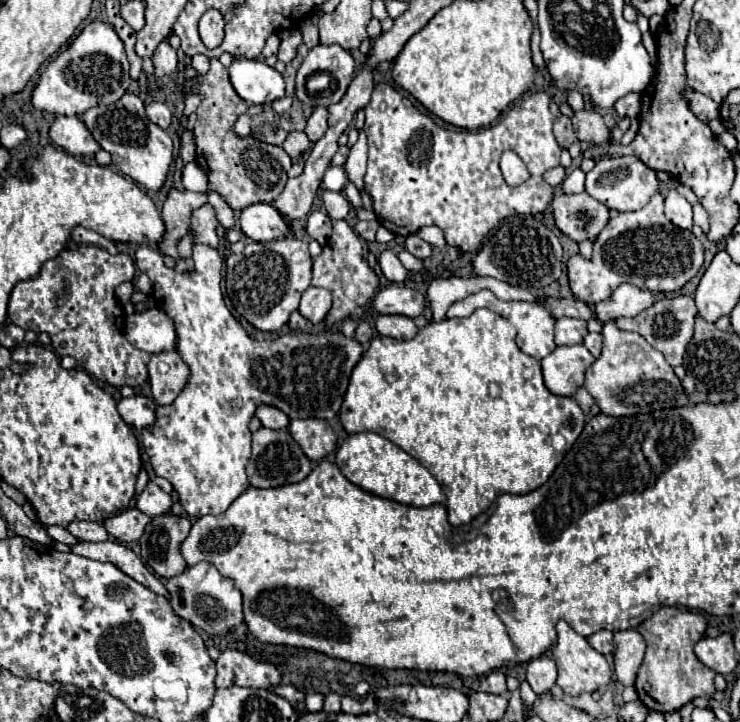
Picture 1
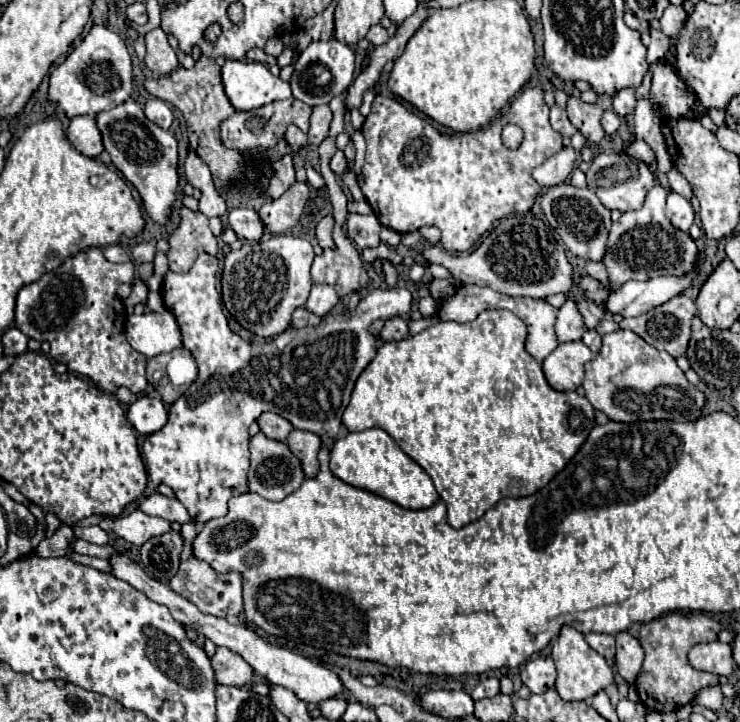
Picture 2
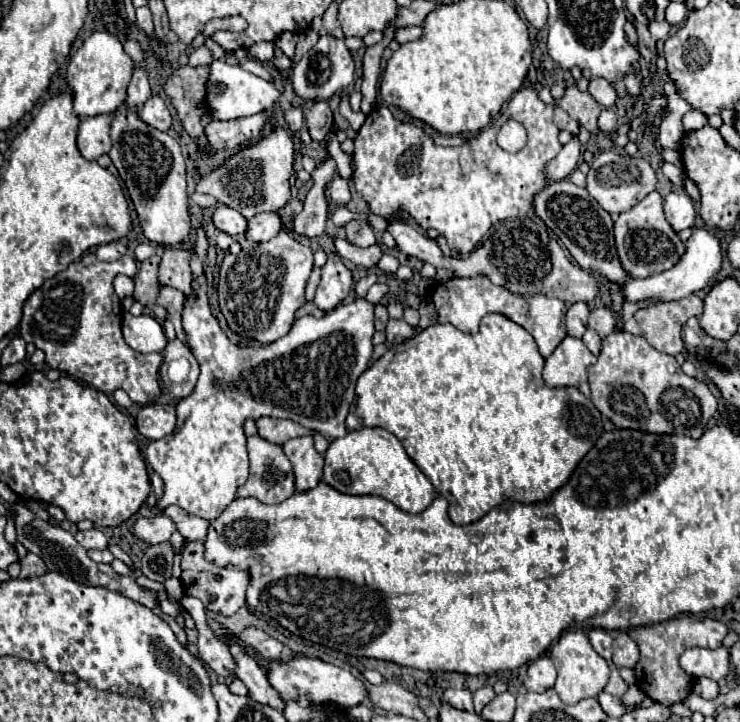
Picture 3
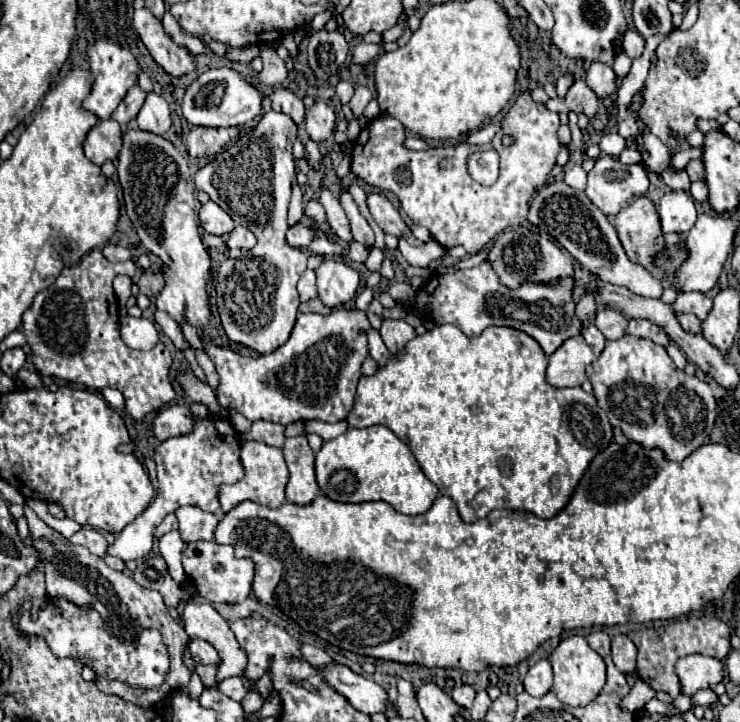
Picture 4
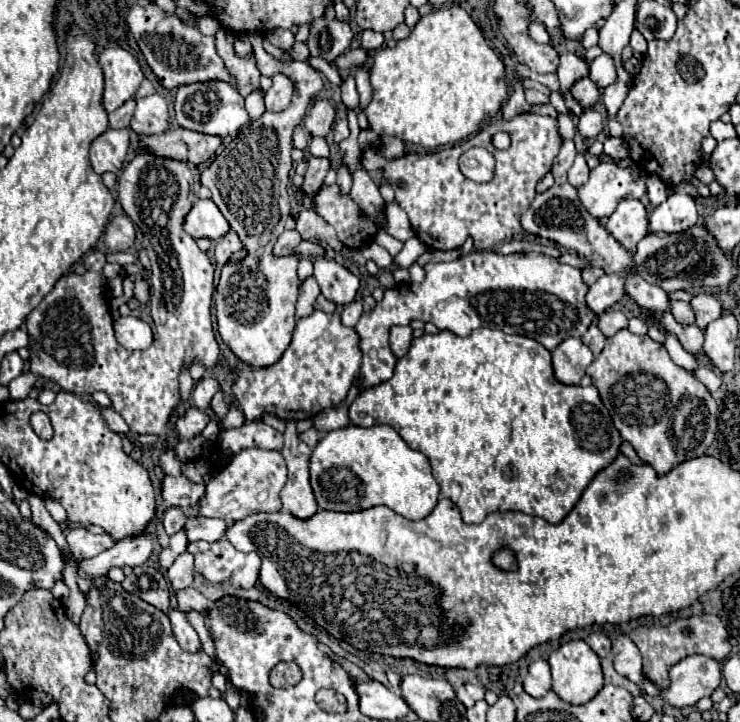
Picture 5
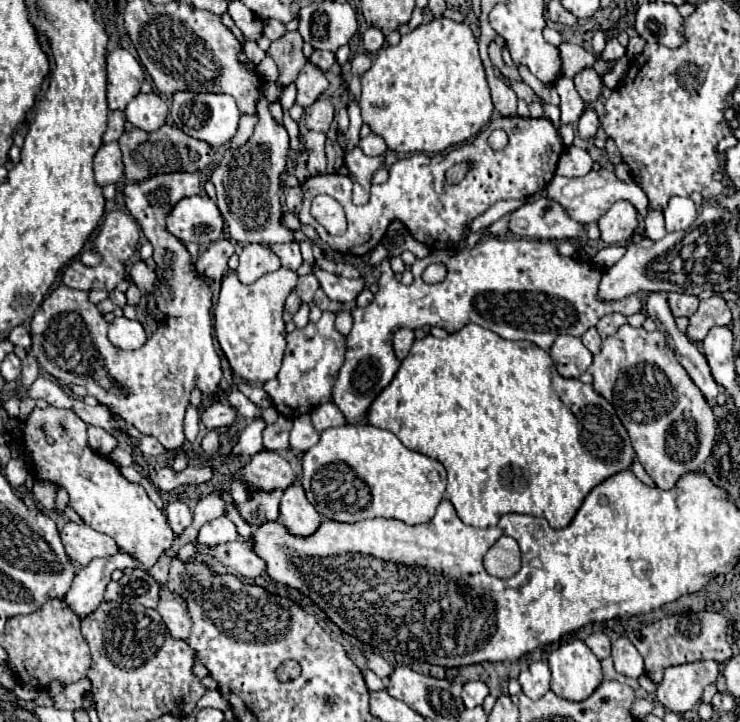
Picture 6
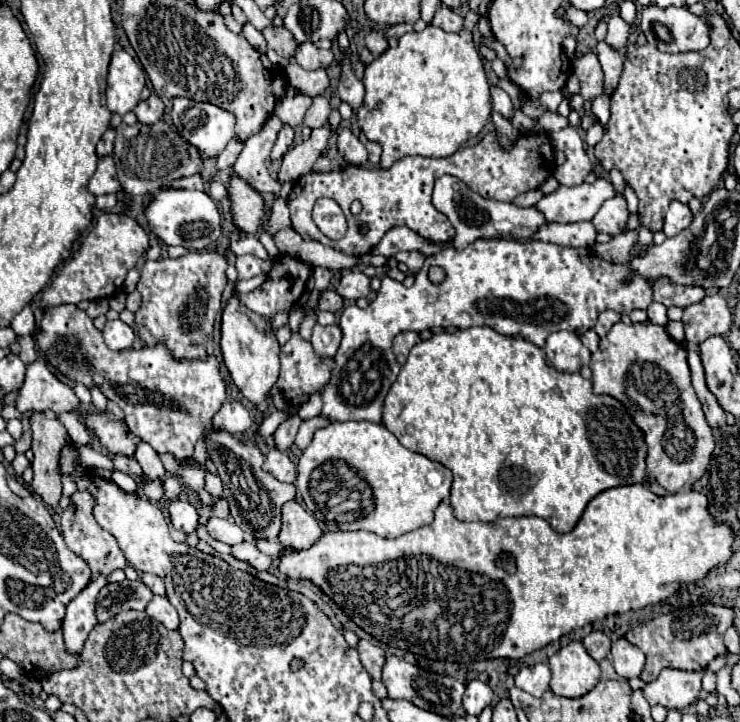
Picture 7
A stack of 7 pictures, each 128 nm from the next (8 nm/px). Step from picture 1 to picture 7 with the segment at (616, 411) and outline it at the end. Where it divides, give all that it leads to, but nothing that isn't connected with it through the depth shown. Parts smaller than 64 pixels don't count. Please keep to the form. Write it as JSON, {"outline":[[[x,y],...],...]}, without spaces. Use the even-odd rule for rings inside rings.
{"outline":[[[618,322],[606,334],[602,348],[592,354],[592,384],[596,394],[608,394],[628,408],[648,444],[648,474],[666,490],[680,492],[702,478],[714,450],[712,428],[690,382],[686,348],[674,342],[664,326],[650,322]]]}

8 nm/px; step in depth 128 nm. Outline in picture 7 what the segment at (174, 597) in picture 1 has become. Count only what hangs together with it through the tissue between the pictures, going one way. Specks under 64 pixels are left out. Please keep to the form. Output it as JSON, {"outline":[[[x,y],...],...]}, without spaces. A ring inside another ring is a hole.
{"outline":[[[248,540],[242,542],[242,544],[232,546],[232,556],[234,556],[236,560],[240,560],[240,562],[250,564],[250,566],[256,568],[258,572],[268,570],[270,564],[272,564],[272,558],[266,556],[266,554],[262,554],[262,552],[260,552],[252,542],[248,542]]]}

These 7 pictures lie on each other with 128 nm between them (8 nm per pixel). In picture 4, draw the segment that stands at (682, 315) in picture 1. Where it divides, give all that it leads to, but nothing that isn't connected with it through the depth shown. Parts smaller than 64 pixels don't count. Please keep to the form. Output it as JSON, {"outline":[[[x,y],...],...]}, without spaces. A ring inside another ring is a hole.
{"outline":[[[680,292],[676,298],[676,316],[682,316],[686,312],[708,316],[712,308],[712,300],[702,292]],[[630,318],[628,334],[640,336],[640,338],[648,338],[648,340],[660,344],[660,346],[668,346],[670,344],[670,338],[664,332],[664,328],[660,328],[658,324],[654,324],[652,320],[646,320],[646,318]]]}

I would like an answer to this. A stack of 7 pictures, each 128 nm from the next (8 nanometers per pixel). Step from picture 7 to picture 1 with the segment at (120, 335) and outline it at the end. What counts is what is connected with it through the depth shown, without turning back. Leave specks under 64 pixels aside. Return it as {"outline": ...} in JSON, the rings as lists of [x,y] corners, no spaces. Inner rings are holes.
{"outline":[[[148,308],[126,318],[126,338],[136,348],[158,354],[176,348],[176,332],[172,320],[160,308]]]}

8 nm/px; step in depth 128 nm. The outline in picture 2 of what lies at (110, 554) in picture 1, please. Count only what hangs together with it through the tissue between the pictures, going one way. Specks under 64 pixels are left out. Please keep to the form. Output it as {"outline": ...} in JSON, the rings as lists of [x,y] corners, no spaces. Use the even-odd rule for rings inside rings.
{"outline":[[[126,554],[110,556],[108,562],[110,562],[112,574],[114,574],[116,578],[126,580],[126,582],[132,584],[134,588],[140,588],[150,600],[168,606],[170,614],[172,614],[178,622],[182,622],[184,626],[194,628],[196,632],[204,634],[204,636],[210,638],[216,646],[226,646],[228,650],[240,654],[240,656],[254,668],[256,674],[268,678],[268,680],[270,680],[272,684],[276,684],[276,686],[282,686],[282,688],[292,690],[300,700],[318,704],[318,702],[322,702],[322,700],[328,700],[328,698],[338,696],[338,694],[344,690],[340,678],[338,678],[330,668],[326,668],[326,666],[322,666],[322,664],[318,664],[318,662],[312,662],[312,660],[308,660],[306,656],[296,654],[296,652],[292,652],[292,650],[286,650],[286,648],[278,648],[278,646],[268,644],[264,638],[256,636],[256,632],[254,632],[250,626],[236,624],[236,622],[224,620],[224,618],[216,618],[216,616],[206,616],[206,614],[202,614],[192,602],[188,602],[188,600],[184,600],[180,594],[172,592],[166,584],[162,584],[162,582],[150,578],[150,576],[148,576],[132,558],[128,558]]]}

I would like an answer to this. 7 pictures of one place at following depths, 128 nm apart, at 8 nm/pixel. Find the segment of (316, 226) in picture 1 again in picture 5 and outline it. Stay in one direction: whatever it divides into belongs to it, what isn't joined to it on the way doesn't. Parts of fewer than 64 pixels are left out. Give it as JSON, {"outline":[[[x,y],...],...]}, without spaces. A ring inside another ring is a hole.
{"outline":[[[328,258],[314,260],[313,276],[318,280],[324,298],[334,302],[336,306],[350,304],[360,288],[358,276],[354,276],[346,266]]]}

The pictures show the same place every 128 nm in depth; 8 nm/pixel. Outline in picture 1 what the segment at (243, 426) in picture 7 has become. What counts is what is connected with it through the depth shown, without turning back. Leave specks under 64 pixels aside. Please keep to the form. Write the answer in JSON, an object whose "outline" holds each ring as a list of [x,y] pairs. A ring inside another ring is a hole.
{"outline":[[[146,396],[120,398],[118,400],[118,412],[128,426],[132,426],[132,428],[136,426],[138,430],[142,430],[144,426],[154,424],[156,404],[152,398],[146,398]]]}

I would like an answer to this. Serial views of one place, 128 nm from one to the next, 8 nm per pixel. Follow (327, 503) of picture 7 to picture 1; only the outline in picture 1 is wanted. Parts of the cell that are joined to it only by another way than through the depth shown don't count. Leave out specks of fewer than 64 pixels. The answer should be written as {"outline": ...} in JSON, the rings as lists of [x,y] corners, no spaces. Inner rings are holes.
{"outline":[[[364,432],[348,436],[336,450],[336,464],[352,484],[380,498],[410,506],[432,506],[446,502],[446,496],[436,478],[416,458],[380,434]]]}

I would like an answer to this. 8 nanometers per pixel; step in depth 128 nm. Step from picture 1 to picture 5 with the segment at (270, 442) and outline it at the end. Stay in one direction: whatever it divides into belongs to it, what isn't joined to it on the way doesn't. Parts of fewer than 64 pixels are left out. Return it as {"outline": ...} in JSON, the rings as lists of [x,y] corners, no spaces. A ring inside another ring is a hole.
{"outline":[[[248,448],[234,454],[232,462],[220,468],[206,486],[206,496],[200,500],[200,516],[216,516],[226,520],[228,524],[246,518],[252,512],[278,512],[280,490],[284,488],[288,478],[288,470],[284,458],[278,450],[262,450]]]}

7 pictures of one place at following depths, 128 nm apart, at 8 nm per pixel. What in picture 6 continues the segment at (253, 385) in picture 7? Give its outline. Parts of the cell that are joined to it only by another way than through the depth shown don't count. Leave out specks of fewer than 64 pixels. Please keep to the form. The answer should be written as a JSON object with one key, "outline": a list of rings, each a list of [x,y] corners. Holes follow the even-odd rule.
{"outline":[[[288,268],[264,274],[252,284],[240,284],[232,270],[224,276],[214,310],[214,330],[232,370],[240,378],[248,382],[266,382],[278,374],[286,350],[286,326],[282,320],[284,302],[294,290],[296,280],[298,274]]]}

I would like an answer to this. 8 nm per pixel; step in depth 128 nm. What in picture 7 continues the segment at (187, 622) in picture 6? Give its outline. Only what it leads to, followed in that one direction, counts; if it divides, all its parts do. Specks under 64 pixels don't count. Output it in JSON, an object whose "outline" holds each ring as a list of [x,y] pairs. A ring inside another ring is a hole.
{"outline":[[[154,595],[152,602],[150,602],[148,608],[146,608],[146,612],[148,612],[154,620],[162,622],[168,630],[178,630],[178,624],[180,624],[178,612],[176,612],[176,608],[168,602],[168,598],[165,596]]]}

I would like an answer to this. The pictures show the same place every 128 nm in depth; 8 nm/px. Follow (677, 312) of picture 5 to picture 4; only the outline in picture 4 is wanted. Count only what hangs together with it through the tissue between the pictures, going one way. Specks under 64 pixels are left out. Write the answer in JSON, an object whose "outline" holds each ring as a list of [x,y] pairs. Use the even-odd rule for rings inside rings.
{"outline":[[[682,314],[682,316],[678,318],[678,322],[682,324],[682,328],[684,328],[686,332],[690,332],[690,334],[700,334],[700,320],[698,320],[696,316],[692,316],[692,314]]]}

